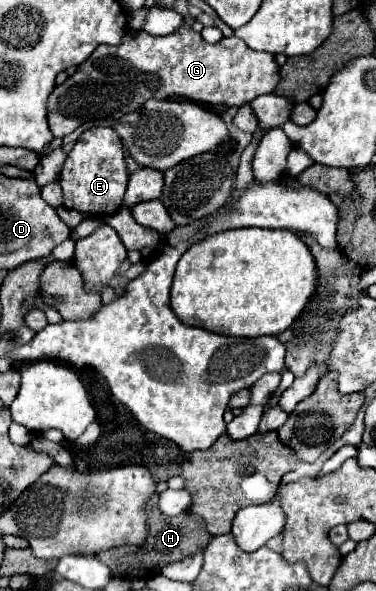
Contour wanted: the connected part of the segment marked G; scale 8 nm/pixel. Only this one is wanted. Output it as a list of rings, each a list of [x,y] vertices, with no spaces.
[[[182,24],[182,28],[168,36],[152,36],[148,32],[126,32],[122,36],[122,44],[108,46],[102,44],[90,54],[86,62],[78,66],[78,70],[48,98],[48,122],[50,132],[56,138],[62,138],[74,132],[80,124],[88,120],[104,120],[114,118],[120,120],[124,114],[130,114],[150,98],[166,100],[166,98],[186,98],[204,104],[224,104],[224,106],[240,106],[244,102],[254,100],[260,94],[270,94],[278,84],[278,64],[270,52],[256,52],[248,48],[236,36],[222,38],[218,44],[206,44],[198,32],[190,28],[190,24]]]

